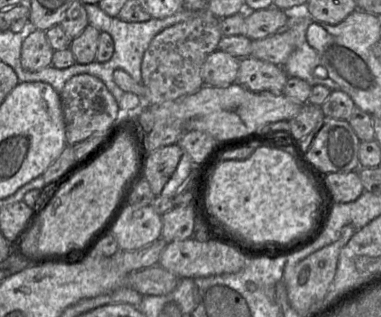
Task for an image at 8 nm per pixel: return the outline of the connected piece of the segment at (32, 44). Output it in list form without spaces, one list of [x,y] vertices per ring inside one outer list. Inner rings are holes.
[[[29,28],[24,34],[21,48],[22,67],[30,72],[52,65],[54,50],[50,46],[45,31]]]

